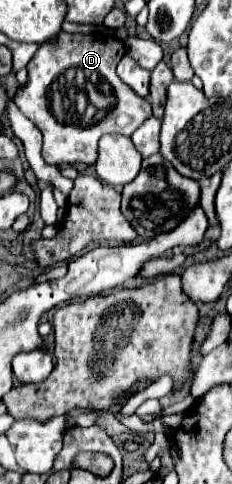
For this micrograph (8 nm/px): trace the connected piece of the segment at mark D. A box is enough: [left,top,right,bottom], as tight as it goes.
[16,33,152,167]

